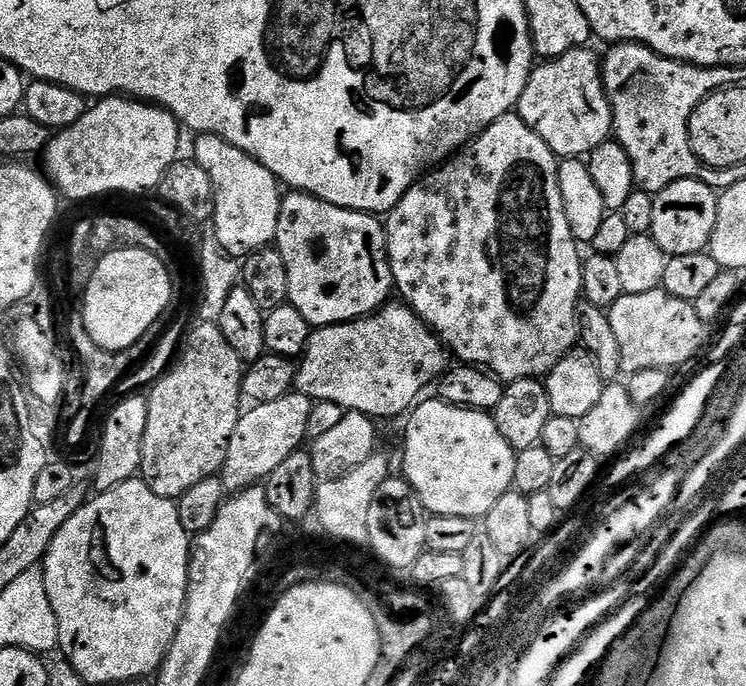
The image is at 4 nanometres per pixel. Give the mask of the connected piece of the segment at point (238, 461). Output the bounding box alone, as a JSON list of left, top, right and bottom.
[218,390,314,494]

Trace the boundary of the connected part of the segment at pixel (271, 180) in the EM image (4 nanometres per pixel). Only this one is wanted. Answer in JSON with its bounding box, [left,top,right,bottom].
[195,134,282,258]

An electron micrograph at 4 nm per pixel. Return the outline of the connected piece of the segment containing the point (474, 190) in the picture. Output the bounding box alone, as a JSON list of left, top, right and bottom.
[386,114,584,382]

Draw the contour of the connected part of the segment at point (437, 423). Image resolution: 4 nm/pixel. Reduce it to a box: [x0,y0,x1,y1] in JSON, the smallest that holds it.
[402,398,517,518]

